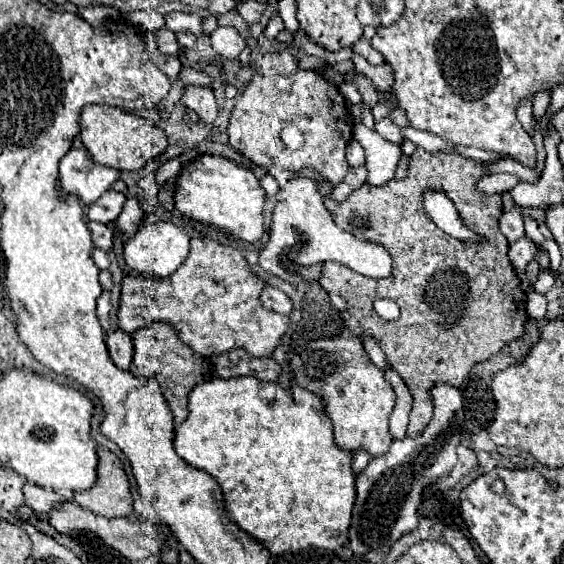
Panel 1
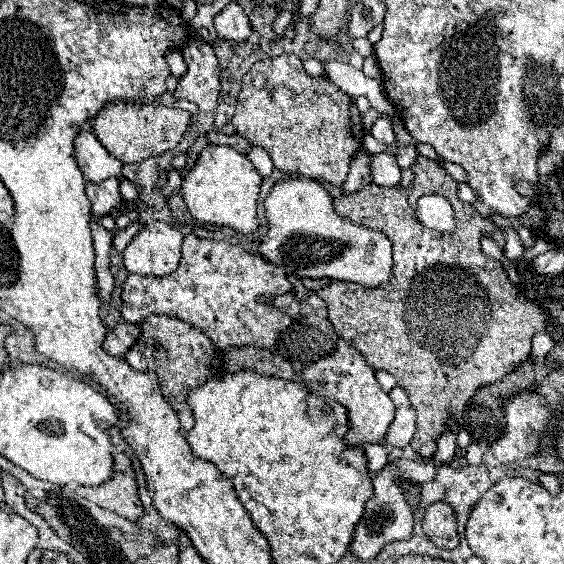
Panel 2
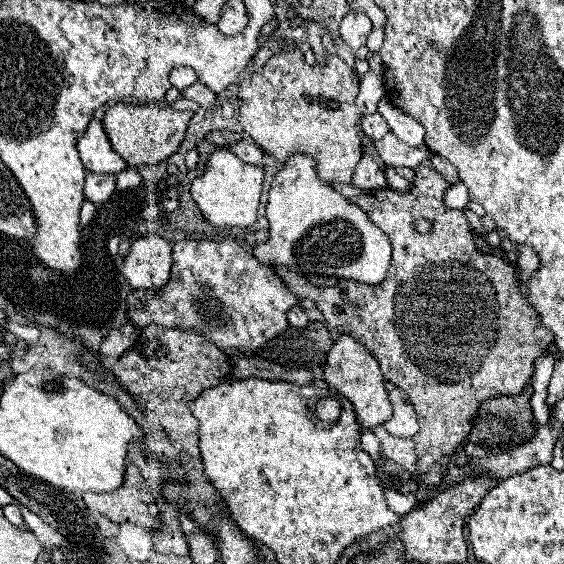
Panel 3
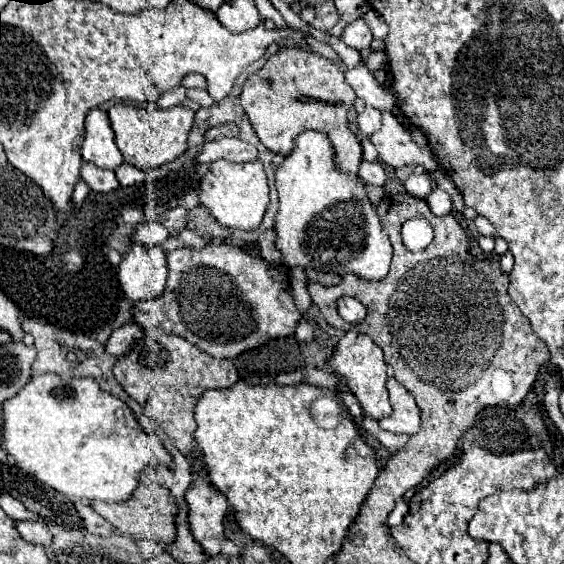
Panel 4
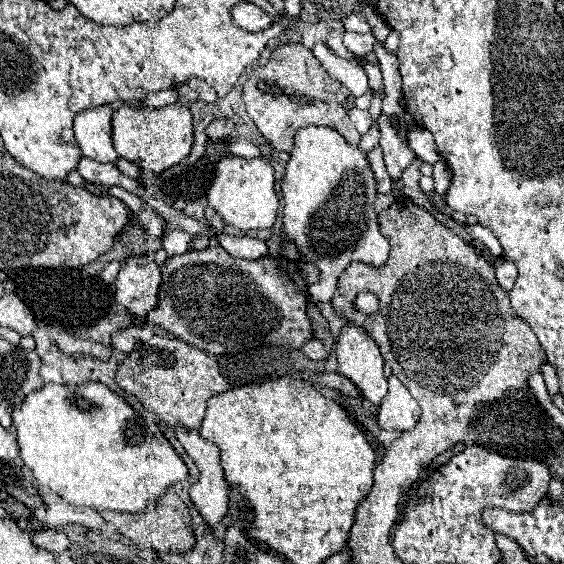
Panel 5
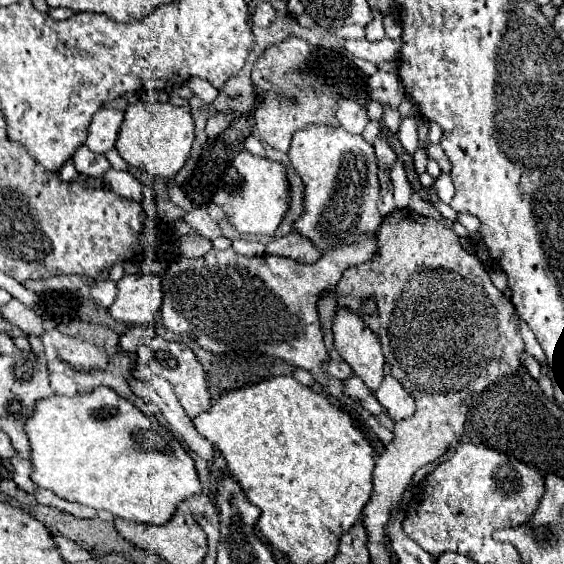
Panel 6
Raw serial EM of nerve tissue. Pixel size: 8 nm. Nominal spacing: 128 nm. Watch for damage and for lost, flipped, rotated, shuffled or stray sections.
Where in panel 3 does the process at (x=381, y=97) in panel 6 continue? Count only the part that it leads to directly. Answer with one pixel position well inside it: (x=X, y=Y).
(x=39, y=68)

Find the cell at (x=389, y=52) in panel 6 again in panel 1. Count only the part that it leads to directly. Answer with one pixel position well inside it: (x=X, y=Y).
(x=379, y=4)

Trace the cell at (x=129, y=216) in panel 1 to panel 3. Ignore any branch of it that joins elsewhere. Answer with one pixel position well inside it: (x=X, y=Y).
(x=131, y=178)

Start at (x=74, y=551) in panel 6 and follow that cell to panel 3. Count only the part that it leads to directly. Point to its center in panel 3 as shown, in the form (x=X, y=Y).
(x=14, y=515)

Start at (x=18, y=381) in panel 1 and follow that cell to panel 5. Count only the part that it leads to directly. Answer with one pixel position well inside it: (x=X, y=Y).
(x=85, y=444)

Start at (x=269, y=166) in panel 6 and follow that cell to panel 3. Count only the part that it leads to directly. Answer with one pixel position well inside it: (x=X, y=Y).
(x=229, y=193)

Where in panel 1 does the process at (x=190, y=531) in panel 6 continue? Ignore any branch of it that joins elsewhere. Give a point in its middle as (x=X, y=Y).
(x=112, y=498)

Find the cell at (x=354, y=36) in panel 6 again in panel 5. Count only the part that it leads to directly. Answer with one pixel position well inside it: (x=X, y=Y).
(x=354, y=24)

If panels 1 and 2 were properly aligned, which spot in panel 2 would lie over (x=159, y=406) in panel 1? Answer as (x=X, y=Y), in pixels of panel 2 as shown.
(x=159, y=396)

